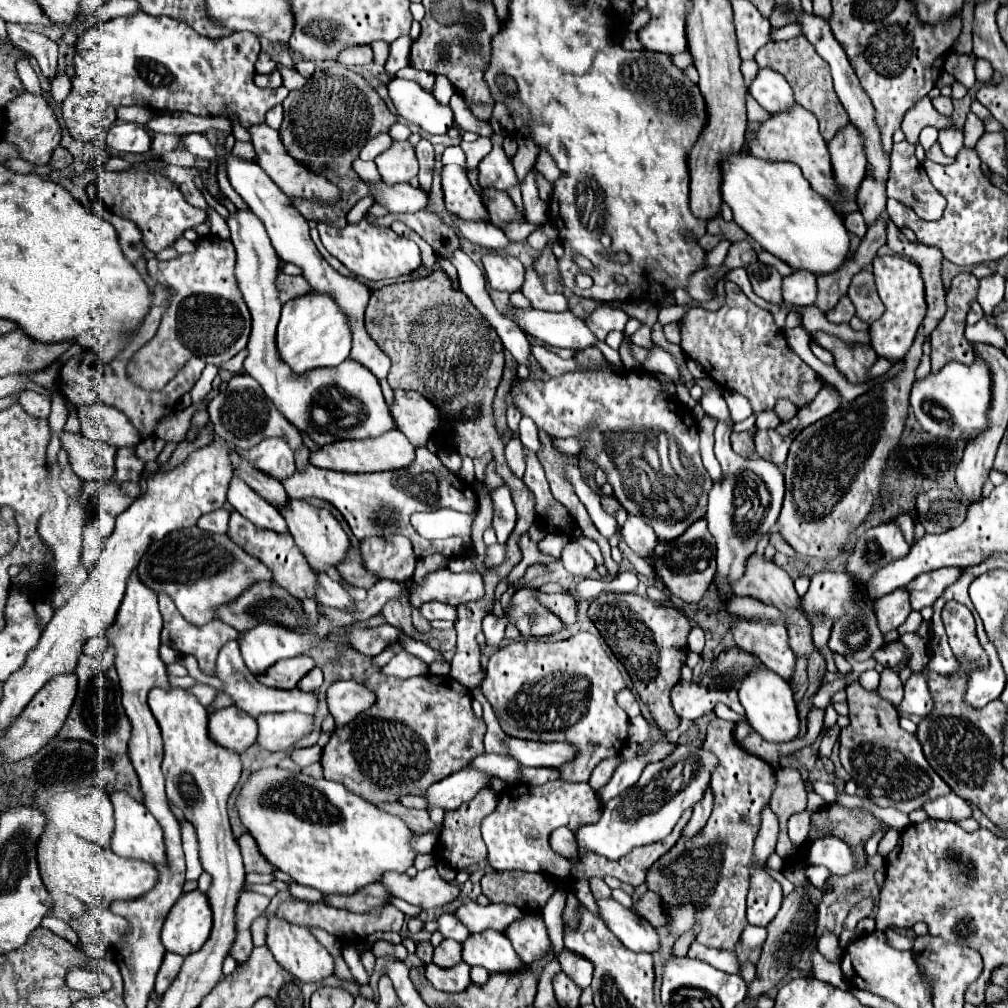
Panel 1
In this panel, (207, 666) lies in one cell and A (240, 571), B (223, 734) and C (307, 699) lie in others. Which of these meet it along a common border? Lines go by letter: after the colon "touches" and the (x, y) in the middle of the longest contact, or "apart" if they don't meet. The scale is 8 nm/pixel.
A: touches (181, 613)
B: apart
C: touches (218, 653)

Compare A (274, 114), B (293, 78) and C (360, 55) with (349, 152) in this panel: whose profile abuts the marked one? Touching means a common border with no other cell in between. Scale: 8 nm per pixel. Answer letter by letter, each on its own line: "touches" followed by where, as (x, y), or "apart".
A: touches (282, 117)
B: touches (299, 87)
C: touches (344, 65)

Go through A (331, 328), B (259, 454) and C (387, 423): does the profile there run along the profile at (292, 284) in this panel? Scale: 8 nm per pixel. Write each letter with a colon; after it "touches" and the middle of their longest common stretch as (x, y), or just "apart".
A: touches (297, 296)
B: apart
C: touches (275, 284)

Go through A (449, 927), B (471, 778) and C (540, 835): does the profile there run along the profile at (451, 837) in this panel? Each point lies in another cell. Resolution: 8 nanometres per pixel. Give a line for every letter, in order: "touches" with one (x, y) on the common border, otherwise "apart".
A: apart
B: touches (467, 800)
C: touches (480, 827)

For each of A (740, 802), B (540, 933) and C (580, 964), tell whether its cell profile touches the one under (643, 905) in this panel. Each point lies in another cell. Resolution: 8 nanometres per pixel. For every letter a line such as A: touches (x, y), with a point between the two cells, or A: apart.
A: touches (660, 904)
B: apart
C: apart

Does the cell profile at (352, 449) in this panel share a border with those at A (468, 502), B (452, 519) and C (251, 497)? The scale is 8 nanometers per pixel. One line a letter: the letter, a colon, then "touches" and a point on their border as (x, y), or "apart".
A: touches (365, 472)
B: apart
C: apart

